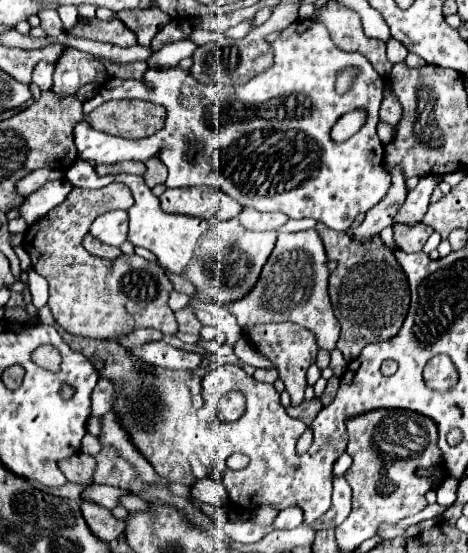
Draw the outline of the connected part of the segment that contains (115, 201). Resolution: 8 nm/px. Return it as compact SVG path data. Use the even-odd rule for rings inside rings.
M114 182L100 190L72 188L72 192L66 196L62 204L52 208L44 218L40 218L36 224L32 224L26 230L26 240L22 246L30 254L32 268L48 280L50 284L48 306L56 322L70 334L86 336L86 338L120 338L144 326L156 328L160 332L178 330L174 312L168 306L168 294L172 290L172 284L164 276L158 264L148 262L140 256L120 256L112 262L92 256L82 246L82 240L90 224L100 214L118 208L128 210L132 204L134 198L126 184ZM44 234L52 234L52 236L44 236Z

